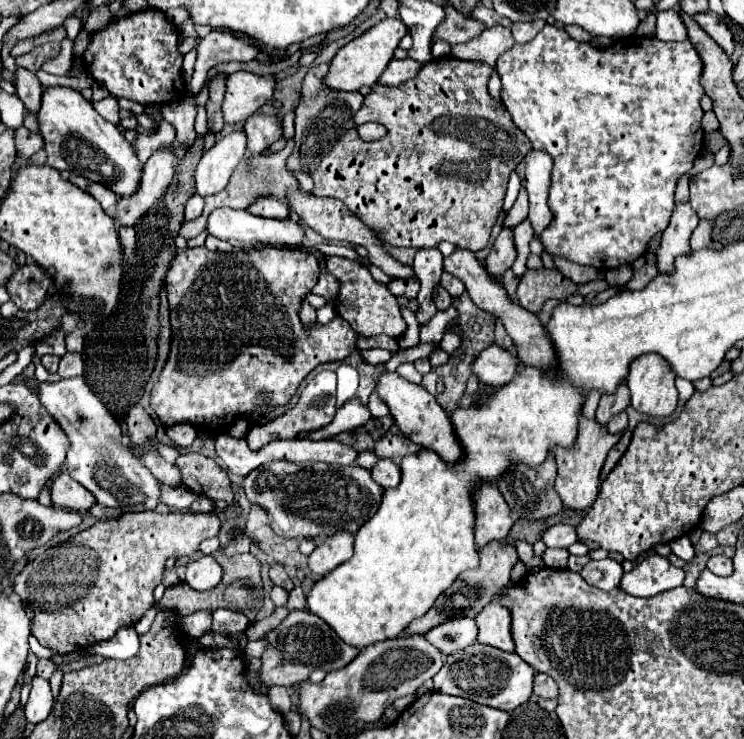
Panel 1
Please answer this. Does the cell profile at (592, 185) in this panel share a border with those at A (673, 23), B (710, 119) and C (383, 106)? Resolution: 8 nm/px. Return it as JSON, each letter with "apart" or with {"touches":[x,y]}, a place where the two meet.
{"A":{"touches":[670,42]},"B":{"touches":[700,124]},"C":{"touches":[516,125]}}

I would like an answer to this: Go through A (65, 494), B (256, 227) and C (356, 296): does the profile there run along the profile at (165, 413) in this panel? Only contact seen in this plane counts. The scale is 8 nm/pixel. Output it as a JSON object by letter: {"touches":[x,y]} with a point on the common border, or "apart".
{"A":"apart","B":{"touches":[266,246]},"C":{"touches":[348,323]}}

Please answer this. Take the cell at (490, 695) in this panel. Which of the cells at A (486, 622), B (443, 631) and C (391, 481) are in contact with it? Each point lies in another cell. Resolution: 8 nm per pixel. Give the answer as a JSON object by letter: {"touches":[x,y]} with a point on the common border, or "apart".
{"A":{"touches":[495,647]},"B":{"touches":[462,649]},"C":"apart"}

